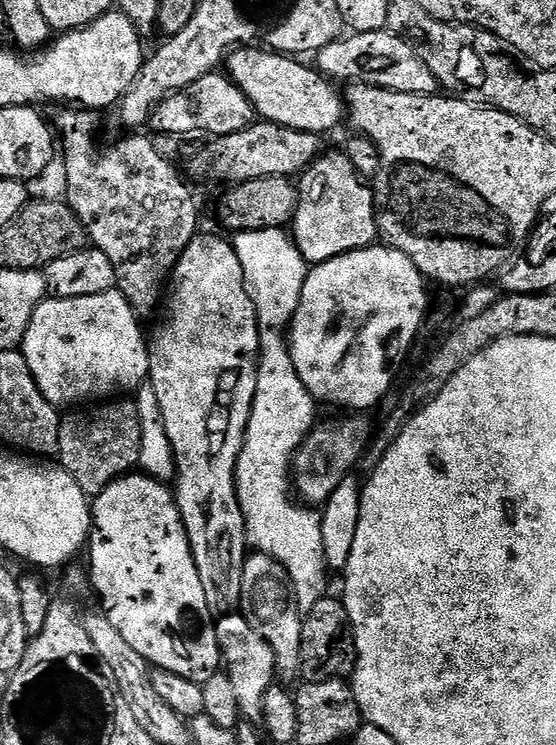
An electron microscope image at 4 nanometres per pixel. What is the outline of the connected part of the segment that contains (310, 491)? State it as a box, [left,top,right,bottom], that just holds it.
[290,414,374,506]

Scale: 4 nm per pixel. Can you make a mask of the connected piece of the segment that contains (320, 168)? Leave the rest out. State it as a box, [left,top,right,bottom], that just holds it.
[290,150,378,266]

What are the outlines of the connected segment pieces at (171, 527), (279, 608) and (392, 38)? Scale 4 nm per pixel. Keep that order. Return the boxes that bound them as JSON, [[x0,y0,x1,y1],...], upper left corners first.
[[86,475,222,686],[241,553,304,678],[314,30,438,96]]

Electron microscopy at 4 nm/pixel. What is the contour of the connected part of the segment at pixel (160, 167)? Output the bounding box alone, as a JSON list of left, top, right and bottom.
[54,106,198,318]

